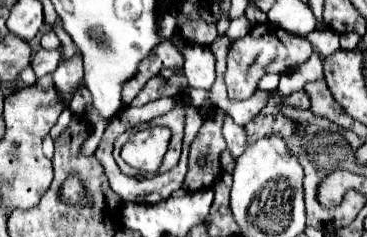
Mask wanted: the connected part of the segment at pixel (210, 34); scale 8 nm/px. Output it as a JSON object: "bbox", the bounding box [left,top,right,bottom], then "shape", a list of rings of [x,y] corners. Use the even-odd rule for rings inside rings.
{"bbox":[177,18,217,46],"shape":[[[195,18],[193,22],[179,24],[177,34],[183,36],[185,40],[191,40],[191,42],[197,42],[197,44],[203,44],[203,46],[209,46],[217,38],[217,28],[213,24],[203,22],[201,18]]]}

